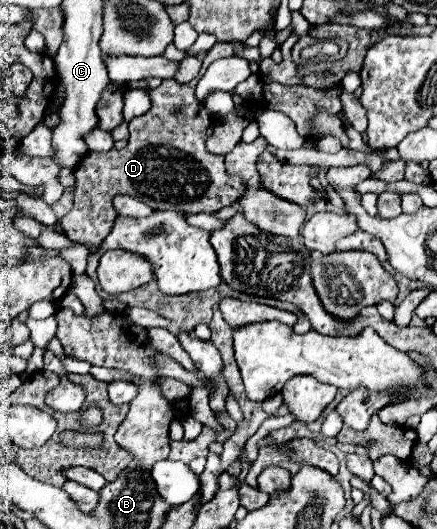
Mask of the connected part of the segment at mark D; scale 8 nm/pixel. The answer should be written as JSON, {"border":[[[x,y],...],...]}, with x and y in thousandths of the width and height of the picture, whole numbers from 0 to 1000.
{"border":[[[444,147],[430,159],[407,159],[403,151],[375,151],[362,166],[339,170],[348,185],[348,204],[297,231],[297,265],[288,280],[265,284],[256,280],[252,287],[220,291],[201,287],[178,318],[169,321],[174,333],[174,352],[169,352],[169,393],[137,416],[146,442],[178,461],[192,461],[206,480],[224,476],[229,461],[247,446],[261,416],[265,416],[265,397],[256,389],[256,374],[265,367],[293,367],[330,386],[339,386],[348,397],[394,397],[412,405],[453,405],[453,401],[499,401],[517,389],[531,389],[545,382],[558,367],[558,344],[540,333],[526,333],[513,314],[513,295],[485,295],[471,287],[467,268],[485,253],[485,227],[476,212],[467,208],[462,197],[453,197],[444,181],[444,159],[453,147]]]}

